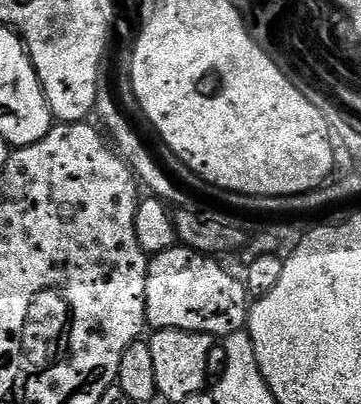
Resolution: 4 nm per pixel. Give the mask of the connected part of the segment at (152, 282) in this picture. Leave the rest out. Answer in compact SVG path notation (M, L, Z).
M176 245L159 255L150 256L145 277L145 317L147 327L155 331L181 329L212 337L226 337L244 330L247 325L249 296L242 278L234 279L218 258L202 255L191 247Z

